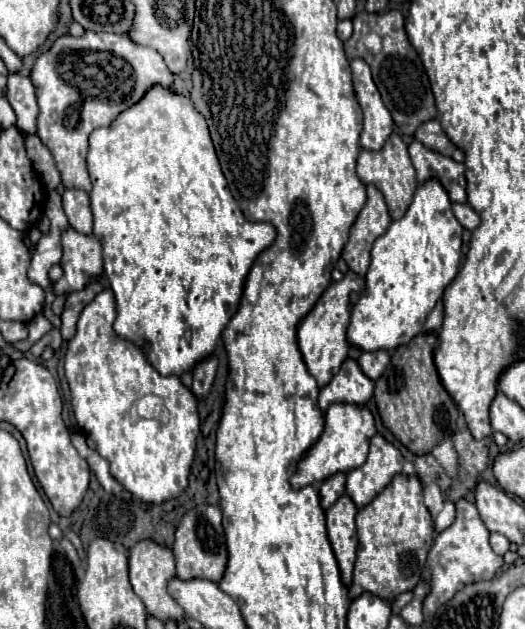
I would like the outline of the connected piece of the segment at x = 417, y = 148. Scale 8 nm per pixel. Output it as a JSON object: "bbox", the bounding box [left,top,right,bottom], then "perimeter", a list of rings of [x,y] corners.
{"bbox":[410,140,466,202],"perimeter":[[[412,140],[410,144],[410,158],[416,168],[416,178],[420,184],[428,178],[438,178],[452,202],[466,202],[466,178],[462,162],[442,156],[426,148],[418,140]]]}

